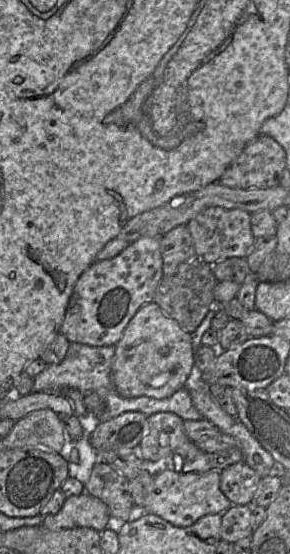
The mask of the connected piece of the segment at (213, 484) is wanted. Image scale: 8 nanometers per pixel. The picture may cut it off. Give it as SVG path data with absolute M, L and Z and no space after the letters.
M175 455L166 458L166 470L153 478L153 487L147 500L145 509L174 526L189 527L207 514L222 514L231 507L232 503L220 489L219 469L206 472L181 472L175 470Z

